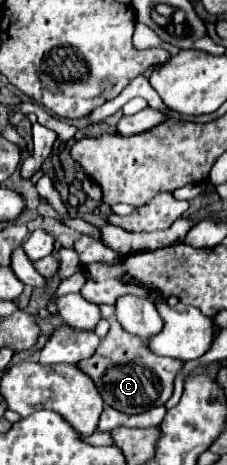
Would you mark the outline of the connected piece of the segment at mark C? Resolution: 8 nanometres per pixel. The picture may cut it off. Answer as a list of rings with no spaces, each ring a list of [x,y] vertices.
[[[111,320],[111,328],[105,338],[101,338],[95,354],[77,364],[97,386],[103,402],[125,414],[141,414],[149,408],[161,406],[169,400],[173,392],[173,380],[183,368],[177,358],[163,358],[149,352],[147,344],[133,334],[127,334],[117,320]]]

